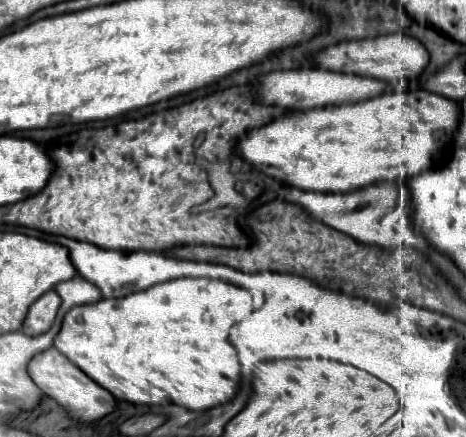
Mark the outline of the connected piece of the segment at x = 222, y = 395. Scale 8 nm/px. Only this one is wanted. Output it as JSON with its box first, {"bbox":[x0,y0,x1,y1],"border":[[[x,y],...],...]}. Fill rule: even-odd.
{"bbox":[55,278,253,412],"border":[[[177,278],[125,298],[103,298],[95,304],[71,308],[55,338],[55,348],[119,400],[149,406],[173,402],[187,410],[201,412],[229,402],[239,390],[241,364],[237,350],[229,344],[229,330],[237,318],[247,318],[249,312],[253,312],[249,290],[223,280]]]}

